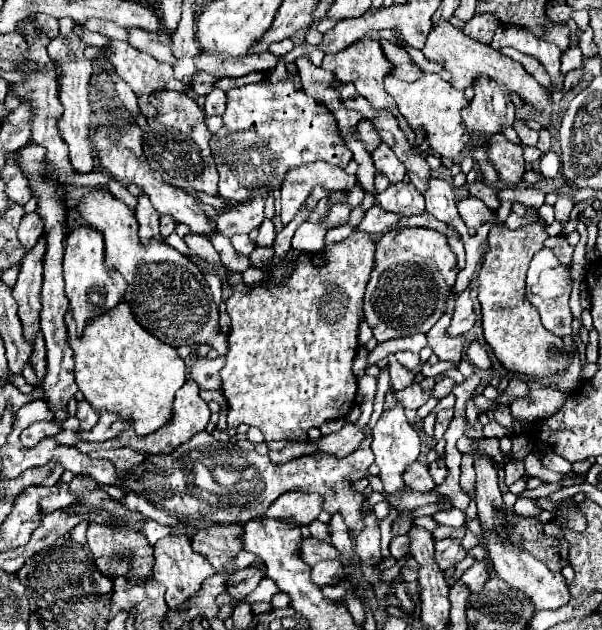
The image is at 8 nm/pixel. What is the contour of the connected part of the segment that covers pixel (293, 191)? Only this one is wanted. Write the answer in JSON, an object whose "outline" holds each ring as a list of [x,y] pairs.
{"outline":[[[313,162],[307,166],[293,168],[287,174],[281,188],[283,224],[289,224],[295,218],[295,214],[305,206],[305,200],[311,196],[311,190],[315,186],[321,186],[327,192],[337,192],[337,190],[349,192],[353,184],[357,184],[355,176],[349,176],[343,168],[335,168],[327,162]]]}

